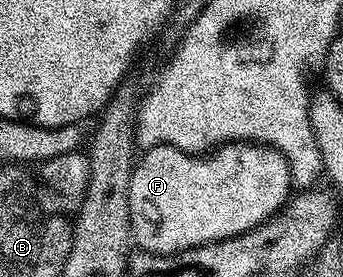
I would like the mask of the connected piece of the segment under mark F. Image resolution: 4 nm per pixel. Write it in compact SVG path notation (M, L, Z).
M231 141L227 145L219 145L216 149L204 154L184 153L170 145L157 145L153 149L144 150L136 158L133 174L130 179L130 227L132 240L138 250L147 253L182 253L184 249L194 249L196 245L210 245L212 241L226 241L228 237L237 237L241 233L257 228L264 221L268 221L274 213L284 206L291 196L291 174L287 159L278 149L269 145L259 145L247 141Z

